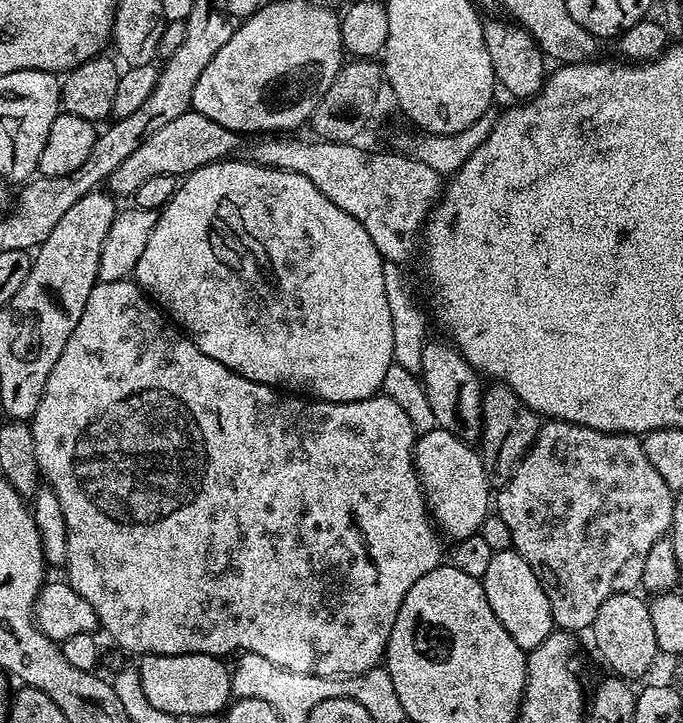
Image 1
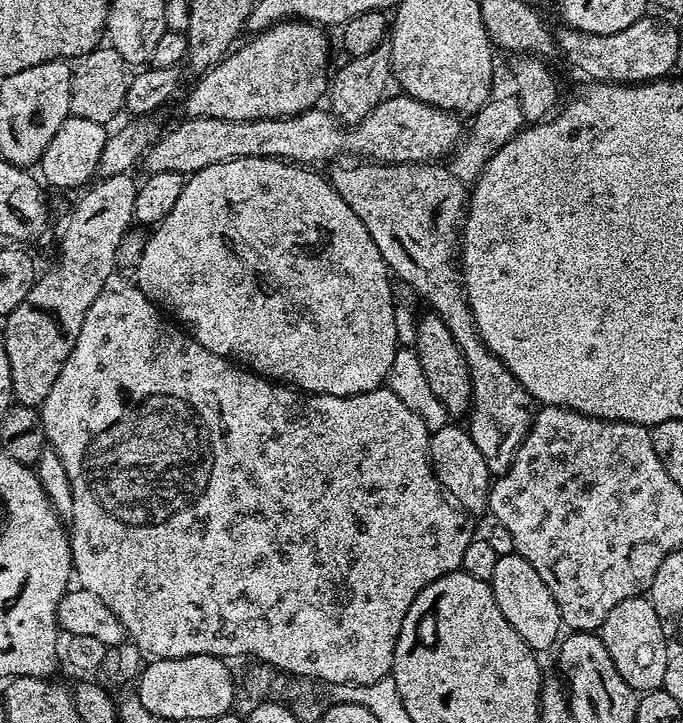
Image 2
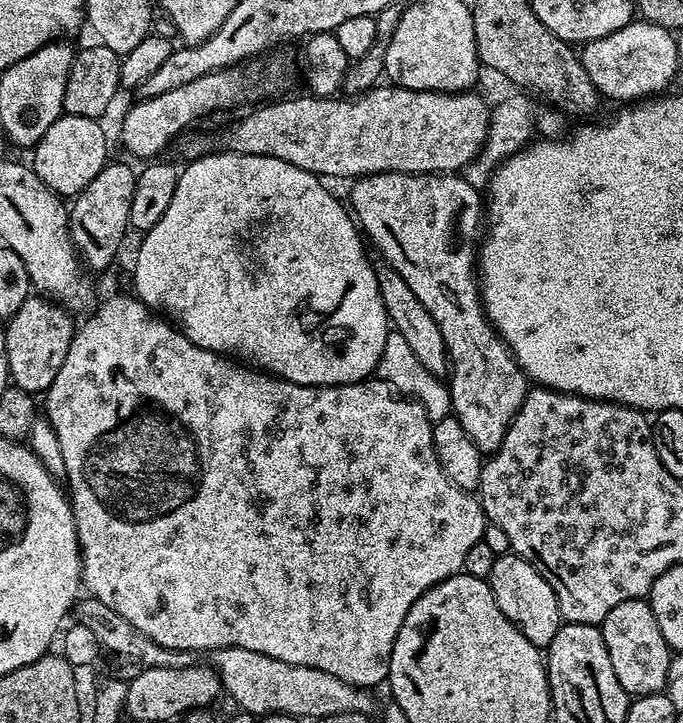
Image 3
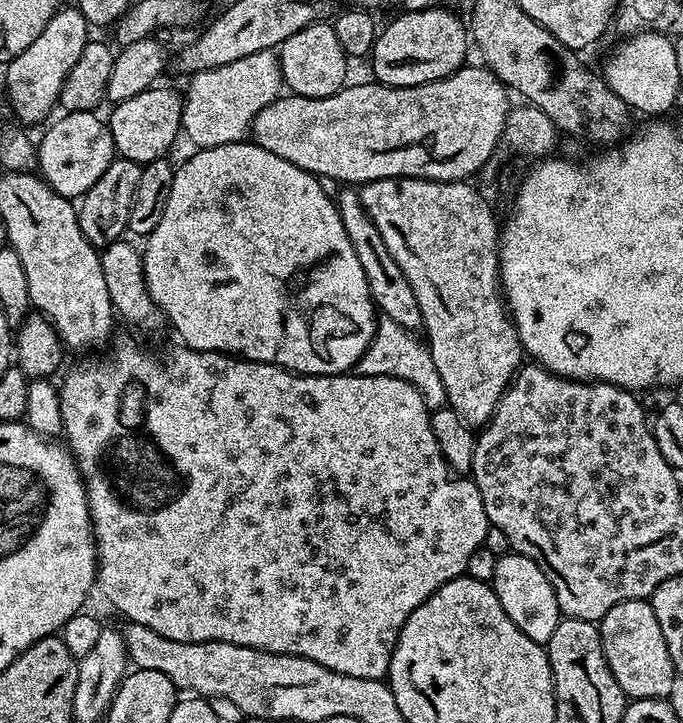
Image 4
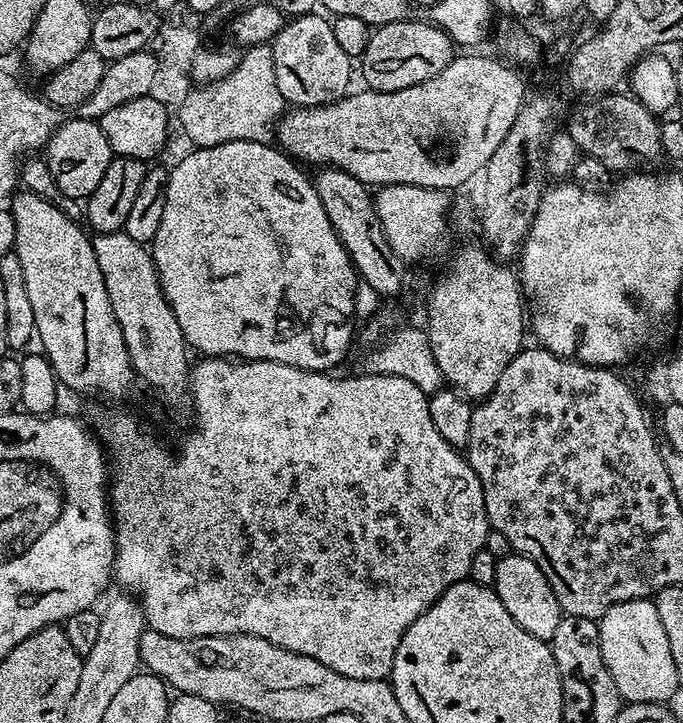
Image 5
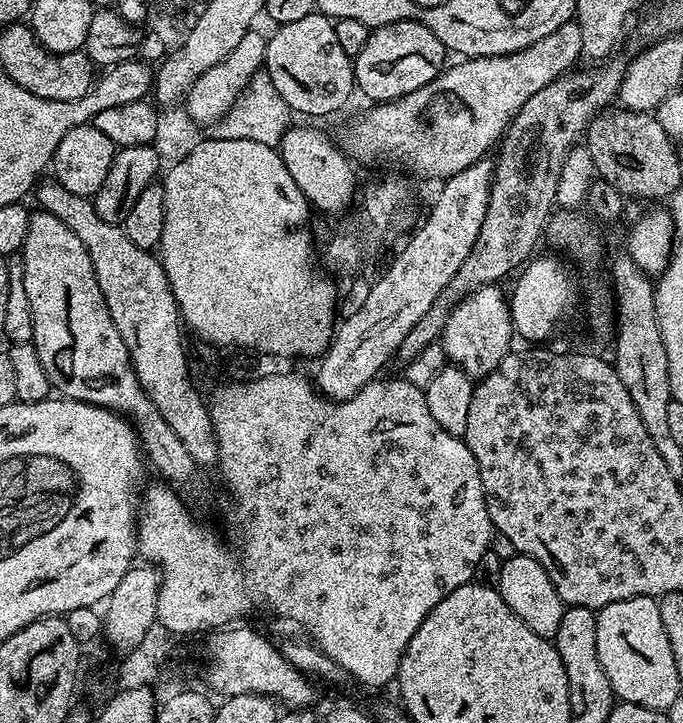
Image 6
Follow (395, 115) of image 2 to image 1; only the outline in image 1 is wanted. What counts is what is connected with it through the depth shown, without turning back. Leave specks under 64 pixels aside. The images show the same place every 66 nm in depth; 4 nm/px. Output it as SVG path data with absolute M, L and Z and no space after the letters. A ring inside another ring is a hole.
M189 110L186 114L178 114L174 122L166 122L155 134L150 134L134 154L128 155L110 174L106 181L106 188L113 197L135 197L138 186L145 184L150 178L159 176L175 176L183 178L189 176L194 170L198 170L207 164L216 164L220 160L229 159L232 152L239 146L242 140L241 133L234 130L226 130L226 126L218 126L206 114L198 114Z

